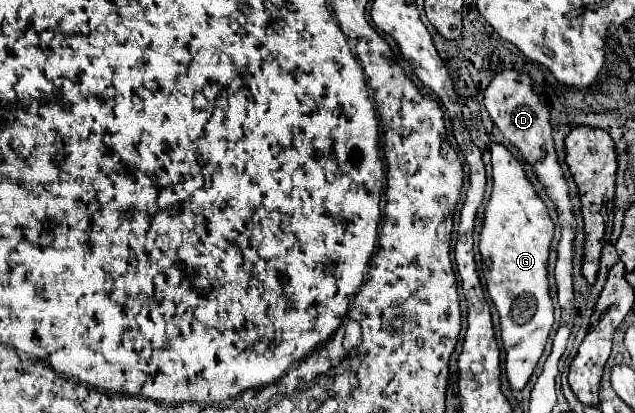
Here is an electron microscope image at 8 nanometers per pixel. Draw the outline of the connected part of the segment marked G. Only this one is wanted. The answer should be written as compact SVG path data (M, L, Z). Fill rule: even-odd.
M491 145L493 191L485 209L479 235L481 259L487 261L487 291L501 317L501 339L507 351L505 367L513 391L521 391L531 379L553 329L553 301L549 297L547 261L555 225L549 209L527 179L523 165L503 145Z

